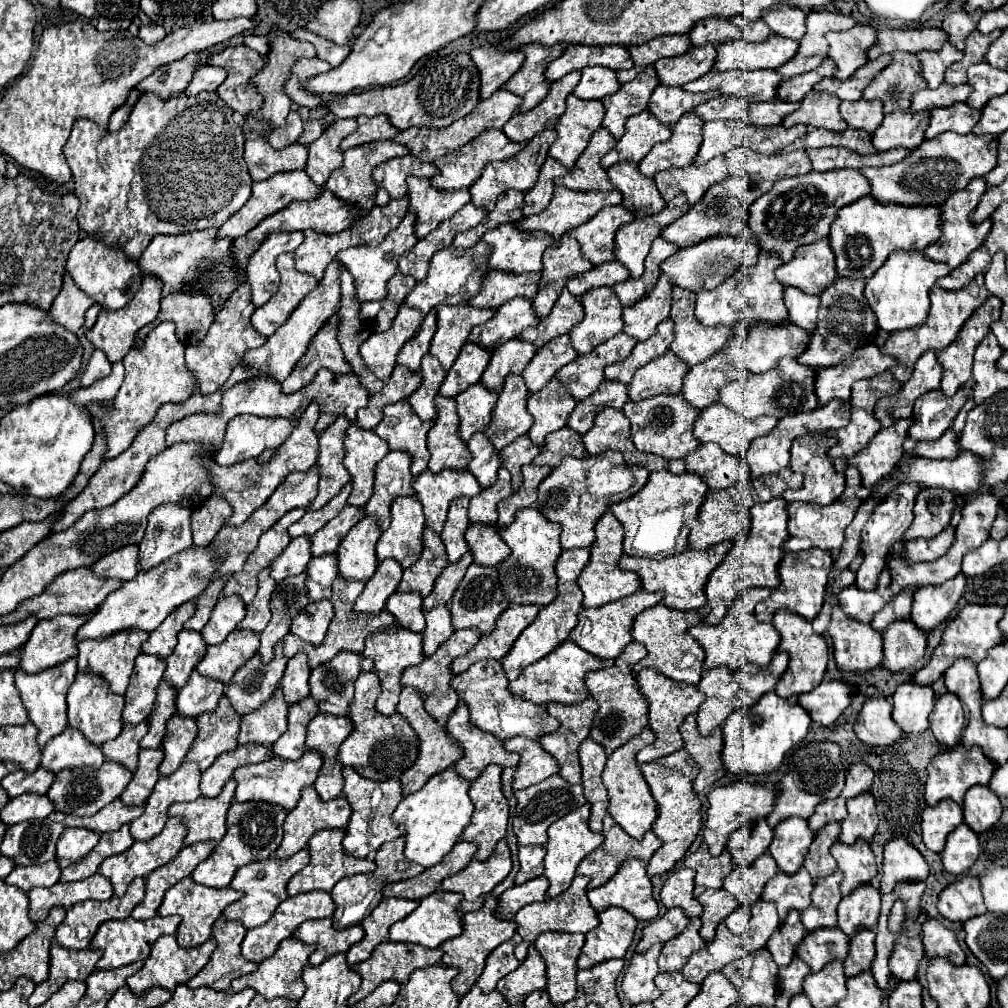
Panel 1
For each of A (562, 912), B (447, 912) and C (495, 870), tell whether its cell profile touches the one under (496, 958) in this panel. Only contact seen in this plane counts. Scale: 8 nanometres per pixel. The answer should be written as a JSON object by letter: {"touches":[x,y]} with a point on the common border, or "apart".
{"A":{"touches":[515,947]},"B":"apart","C":"apart"}

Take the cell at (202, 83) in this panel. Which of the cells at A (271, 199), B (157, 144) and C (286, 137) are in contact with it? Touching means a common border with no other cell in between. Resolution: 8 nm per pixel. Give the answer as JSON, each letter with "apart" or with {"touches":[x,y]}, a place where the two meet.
{"A":"apart","B":{"touches":[198,93]},"C":"apart"}

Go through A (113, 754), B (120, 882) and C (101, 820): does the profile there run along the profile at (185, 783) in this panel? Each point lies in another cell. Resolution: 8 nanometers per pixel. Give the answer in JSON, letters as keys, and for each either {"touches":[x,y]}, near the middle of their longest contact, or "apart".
{"A":"apart","B":{"touches":[154,835]},"C":{"touches":[139,816]}}

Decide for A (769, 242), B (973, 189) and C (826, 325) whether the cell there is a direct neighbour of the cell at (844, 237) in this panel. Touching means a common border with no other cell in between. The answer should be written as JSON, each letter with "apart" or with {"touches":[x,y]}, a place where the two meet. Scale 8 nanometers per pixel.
{"A":{"touches":[841,208]},"B":{"touches":[940,228]},"C":{"touches":[851,277]}}

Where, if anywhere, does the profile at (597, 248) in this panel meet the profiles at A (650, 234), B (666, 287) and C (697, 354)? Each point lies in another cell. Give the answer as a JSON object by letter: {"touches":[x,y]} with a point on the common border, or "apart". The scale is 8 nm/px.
{"A":{"touches":[615,236]},"B":"apart","C":"apart"}

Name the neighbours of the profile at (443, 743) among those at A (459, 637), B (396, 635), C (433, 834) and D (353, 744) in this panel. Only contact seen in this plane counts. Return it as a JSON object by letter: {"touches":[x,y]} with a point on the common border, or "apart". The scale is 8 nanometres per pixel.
{"A":{"touches":[424,705]},"B":{"touches":[398,699]},"C":{"touches":[427,780]},"D":{"touches":[417,737]}}

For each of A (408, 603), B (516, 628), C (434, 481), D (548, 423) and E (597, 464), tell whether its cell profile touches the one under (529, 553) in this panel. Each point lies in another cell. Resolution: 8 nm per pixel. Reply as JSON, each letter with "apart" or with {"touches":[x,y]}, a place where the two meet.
{"A":"apart","B":{"touches":[526,604]},"C":"apart","D":"apart","E":{"touches":[551,521]}}

